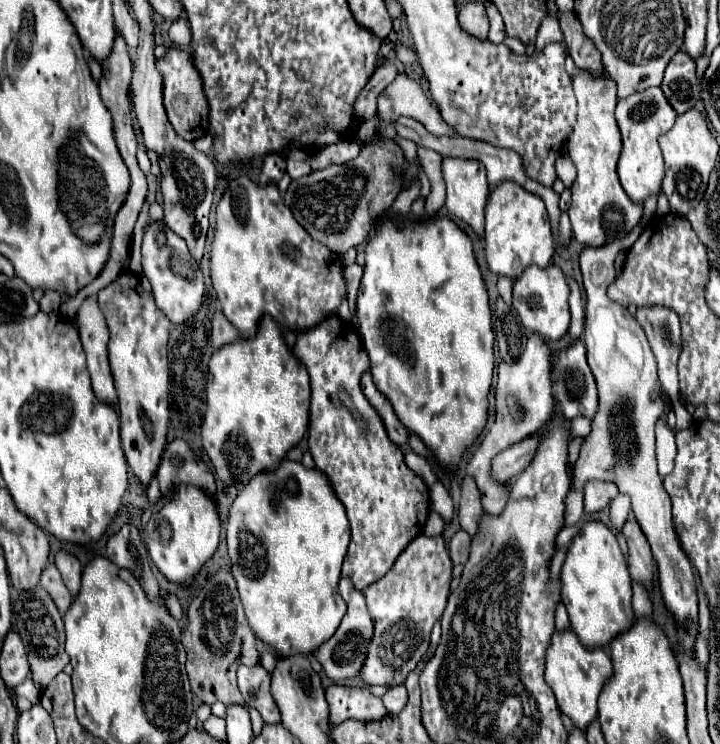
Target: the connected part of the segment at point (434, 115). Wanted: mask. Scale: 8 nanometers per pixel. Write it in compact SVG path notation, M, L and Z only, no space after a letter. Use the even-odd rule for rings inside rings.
M399 73L395 81L379 95L377 107L383 135L389 139L395 139L395 119L399 119L401 115L417 119L435 135L455 137L455 131L441 119L435 103L427 97L421 83L413 81L405 73Z

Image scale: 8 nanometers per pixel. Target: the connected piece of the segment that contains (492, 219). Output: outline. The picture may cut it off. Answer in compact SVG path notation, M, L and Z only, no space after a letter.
M513 181L499 183L485 207L485 255L489 269L495 275L517 279L523 269L531 263L547 267L555 253L555 237L547 219L547 209L543 199L525 191Z

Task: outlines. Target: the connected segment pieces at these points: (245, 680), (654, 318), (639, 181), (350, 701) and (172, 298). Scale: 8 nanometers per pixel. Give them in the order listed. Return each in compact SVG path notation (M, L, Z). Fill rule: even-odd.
M241 665L237 669L237 683L247 707L255 707L265 723L281 723L279 707L273 695L269 695L271 675L261 665Z
M637 307L637 321L641 323L647 341L651 345L651 351L657 359L657 373L659 373L659 381L663 391L671 397L673 403L673 411L677 415L677 427L685 429L687 425L693 423L693 417L685 411L685 405L681 403L679 397L679 381L677 381L677 359L679 359L679 351L681 351L681 329L679 329L679 317L675 315L675 311L667 309L667 307Z
M651 87L643 93L635 93L627 99L619 99L615 109L615 119L619 123L621 139L623 139L623 151L619 155L619 181L625 189L625 193L635 201L643 203L651 193L661 191L661 179L663 179L663 157L657 145L657 137L669 127L673 127L677 113L665 99L663 91L659 87Z
M331 685L327 687L327 703L331 709L331 725L339 725L345 719L379 721L387 715L383 701L371 695L367 687Z
M157 221L145 227L141 255L143 255L143 275L149 279L153 287L153 297L157 307L169 317L169 321L181 325L187 319L195 317L205 299L205 283L199 263L195 261L193 265L193 257L185 241L179 239L179 235L175 235L163 221Z

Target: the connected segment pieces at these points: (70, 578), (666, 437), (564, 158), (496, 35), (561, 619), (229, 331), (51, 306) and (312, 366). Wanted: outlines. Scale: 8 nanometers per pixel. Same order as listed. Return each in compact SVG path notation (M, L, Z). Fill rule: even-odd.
M57 553L55 567L59 569L67 589L71 591L71 595L79 593L79 587L81 587L81 565L79 565L77 557L73 557L69 553Z
M670 404L666 406L663 411L663 417L656 423L656 459L658 472L660 476L665 477L673 471L673 463L675 463L675 453L677 453L677 447L675 447L675 435L673 435L673 429L667 427L663 423L663 419L672 410Z
M561 154L557 158L555 170L565 187L571 187L576 178L576 168L567 154Z
M487 1L487 15L489 15L489 23L491 23L489 39L493 43L501 43L505 39L505 25L503 25L503 19L501 19L497 7L491 1Z
M561 602L557 604L557 611L555 611L555 625L557 625L557 631L569 629L569 615Z
M221 311L215 313L213 317L213 327L211 327L211 341L213 341L213 347L219 349L227 343L233 343L239 339L239 331L235 331L235 327L231 327L231 323L227 323L225 315Z
M45 291L43 299L39 301L39 307L41 307L41 311L57 311L57 307L59 307L59 293Z
M327 317L323 323L313 327L311 331L303 331L297 335L297 343L293 349L293 355L307 367L307 373L311 377L311 421L309 421L309 451L313 455L315 467L329 479L335 495L343 503L349 525L351 525L351 543L347 557L343 561L343 577L349 577L353 585L363 591L367 585L371 585L375 579L381 579L395 563L399 553L419 535L425 527L425 519L429 513L429 491L421 477L417 477L403 461L403 451L391 443L383 421L379 419L377 411L367 403L367 397L361 389L361 375L365 367L369 365L369 357L365 353L363 341L355 333L355 329L345 323L341 317ZM345 389L353 403L355 411L345 409L339 399L337 391ZM359 415L363 419L363 425L357 421Z

